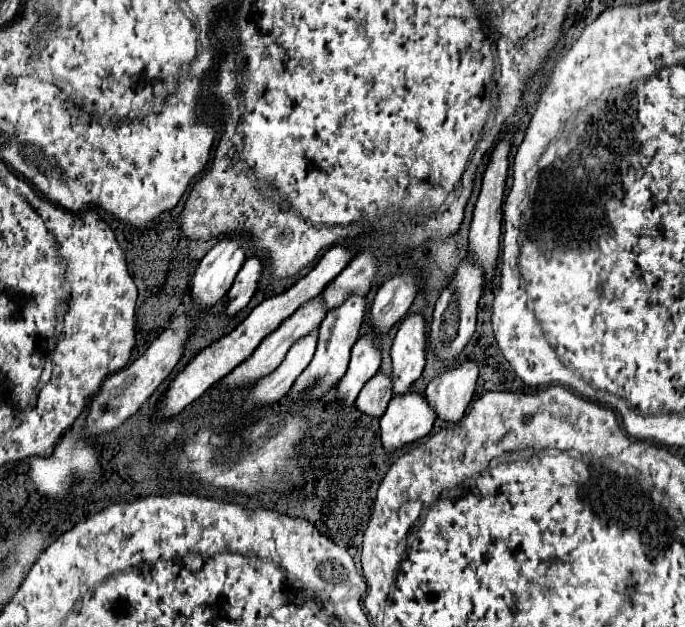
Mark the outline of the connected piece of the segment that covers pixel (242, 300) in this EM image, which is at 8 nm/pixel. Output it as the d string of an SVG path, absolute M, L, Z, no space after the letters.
M252 256L244 262L242 270L238 272L232 288L228 290L228 314L234 316L236 312L240 312L250 298L254 296L256 288L258 288L258 280L262 276L262 260L258 256Z

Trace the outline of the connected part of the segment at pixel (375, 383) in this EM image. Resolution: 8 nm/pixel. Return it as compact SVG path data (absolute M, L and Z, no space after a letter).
M376 374L364 384L362 392L356 398L356 406L364 414L380 418L386 412L386 406L390 402L390 398L392 398L392 380L390 380L390 376Z

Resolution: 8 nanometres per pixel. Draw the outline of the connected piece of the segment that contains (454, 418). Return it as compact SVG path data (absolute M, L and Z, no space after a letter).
M464 360L458 366L446 368L426 388L428 402L434 404L438 418L446 422L458 422L474 394L478 380L478 362Z

